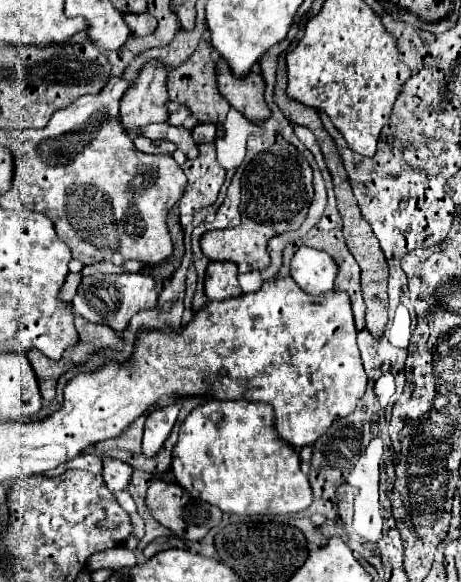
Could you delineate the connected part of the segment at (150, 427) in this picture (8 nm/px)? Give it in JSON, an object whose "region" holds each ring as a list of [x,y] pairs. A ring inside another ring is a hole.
{"region":[[[173,403],[163,409],[155,409],[149,413],[145,421],[145,433],[143,433],[143,455],[153,457],[163,447],[165,439],[169,437],[175,421],[179,415],[179,407]]]}

